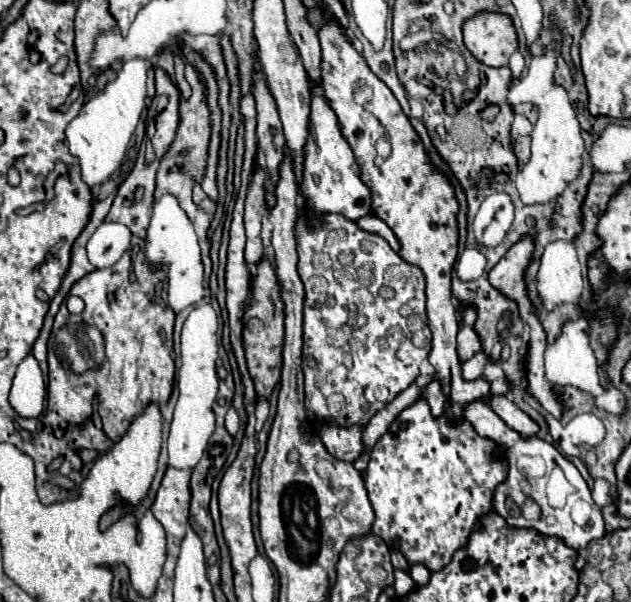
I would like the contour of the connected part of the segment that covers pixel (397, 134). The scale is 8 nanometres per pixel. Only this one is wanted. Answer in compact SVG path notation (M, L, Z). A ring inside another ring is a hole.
M333 22L319 30L321 50L323 50L323 92L331 110L337 114L339 130L343 138L351 146L355 160L359 164L359 176L363 184L371 190L371 210L377 218L381 218L397 236L401 250L399 256L419 266L425 282L427 282L427 318L429 328L433 332L433 348L429 354L429 362L435 368L435 374L441 380L443 392L447 396L445 412L451 418L461 418L461 408L479 398L489 396L489 382L479 378L475 382L465 382L461 378L461 360L455 350L457 336L457 304L451 294L451 270L457 258L457 212L459 202L455 198L455 188L449 178L439 172L431 160L427 150L423 148L421 138L411 126L409 118L403 114L399 102L391 94L391 90L371 72L361 54L345 40L343 28ZM387 138L389 140L389 156L385 160L377 160L375 144Z

